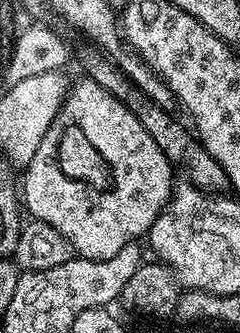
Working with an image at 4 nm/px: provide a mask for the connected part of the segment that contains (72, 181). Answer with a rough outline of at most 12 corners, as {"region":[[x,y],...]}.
{"region":[[73,82],[23,206],[80,257],[144,239],[174,163],[130,106]]}

